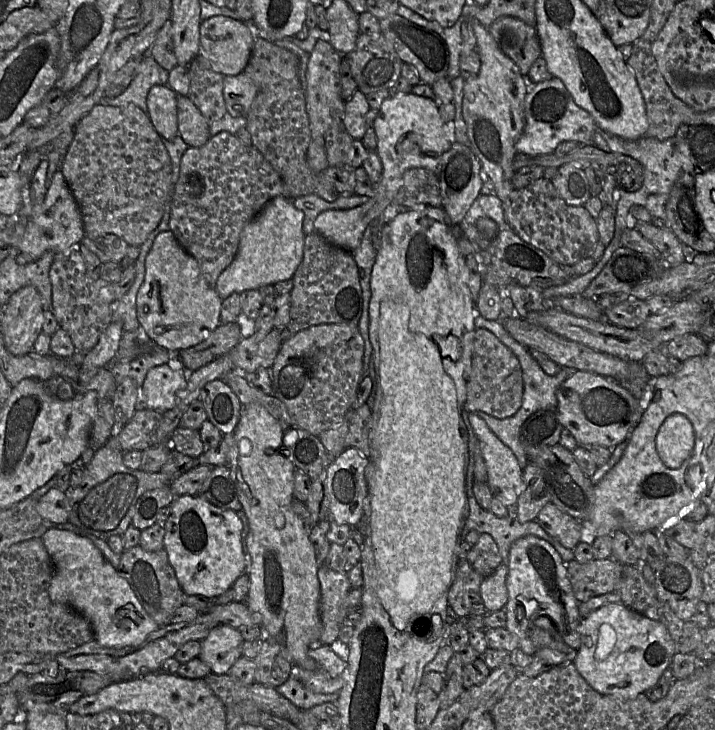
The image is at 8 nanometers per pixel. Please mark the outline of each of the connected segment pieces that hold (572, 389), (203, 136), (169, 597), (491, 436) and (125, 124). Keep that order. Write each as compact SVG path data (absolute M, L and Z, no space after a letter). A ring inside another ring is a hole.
M575 370L556 391L557 409L564 429L575 438L578 446L601 445L610 449L627 439L640 422L643 410L640 401L618 381L584 370Z
M177 95L178 134L189 147L200 147L210 138L209 124L192 101Z
M139 545L120 555L117 572L127 580L146 613L159 625L170 623L173 612L183 604L183 591L164 549L148 552Z
M470 413L468 420L479 441L487 469L487 480L484 484L503 505L515 506L521 492L523 468L512 450L490 430L478 414Z
M135 104L95 106L75 127L60 171L79 205L86 236L113 234L130 246L140 247L159 225L171 179L171 162L147 113Z

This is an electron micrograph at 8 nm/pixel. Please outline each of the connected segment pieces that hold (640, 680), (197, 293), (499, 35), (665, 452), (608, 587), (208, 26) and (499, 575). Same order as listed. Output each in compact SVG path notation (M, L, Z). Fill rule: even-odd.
M610 603L582 618L578 626L581 645L574 665L595 691L621 700L630 700L653 687L676 653L663 624L647 618L623 603Z
M168 230L157 235L145 262L145 279L136 298L140 328L156 347L172 353L204 341L221 324L222 299L204 277L198 261Z
M511 16L496 19L488 30L500 49L526 76L532 64L542 57L536 28Z
M683 415L669 416L656 436L657 452L670 469L680 469L691 457L696 435L692 423Z
M614 558L594 559L584 564L574 559L566 566L574 596L579 603L614 592L618 588L624 567Z
M217 16L200 24L200 54L223 76L244 72L253 45L254 38L242 21Z
M502 563L491 575L483 578L480 593L482 604L488 612L504 609L508 601L507 575L507 564Z

